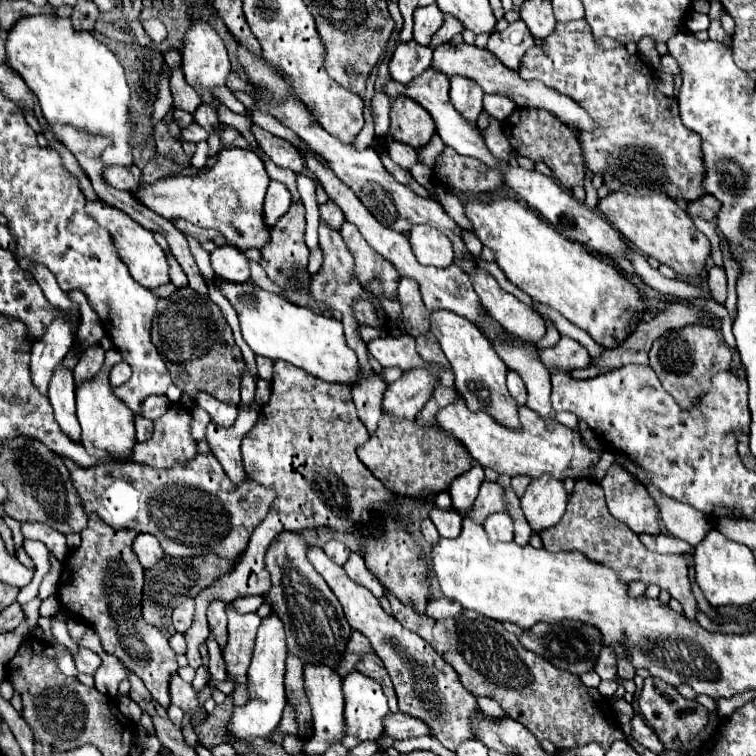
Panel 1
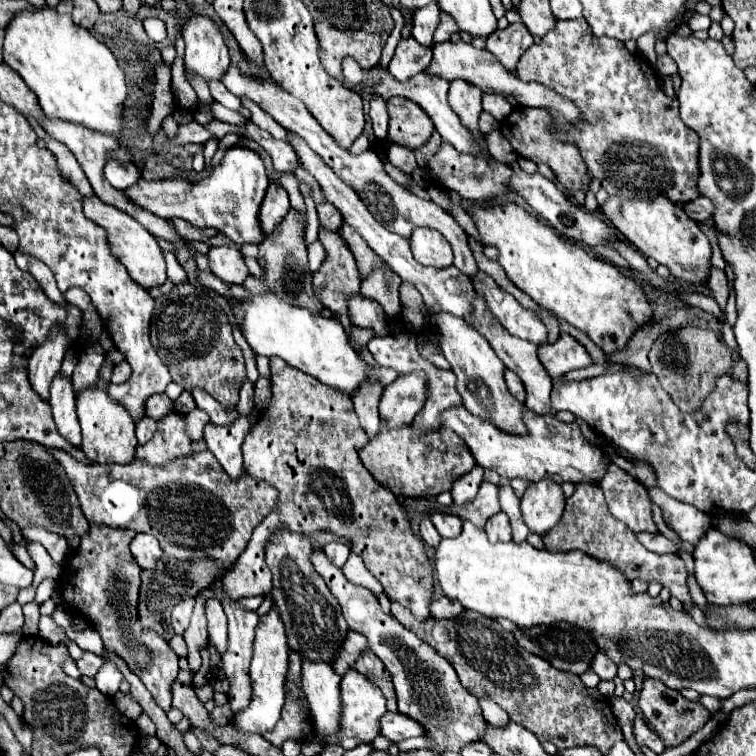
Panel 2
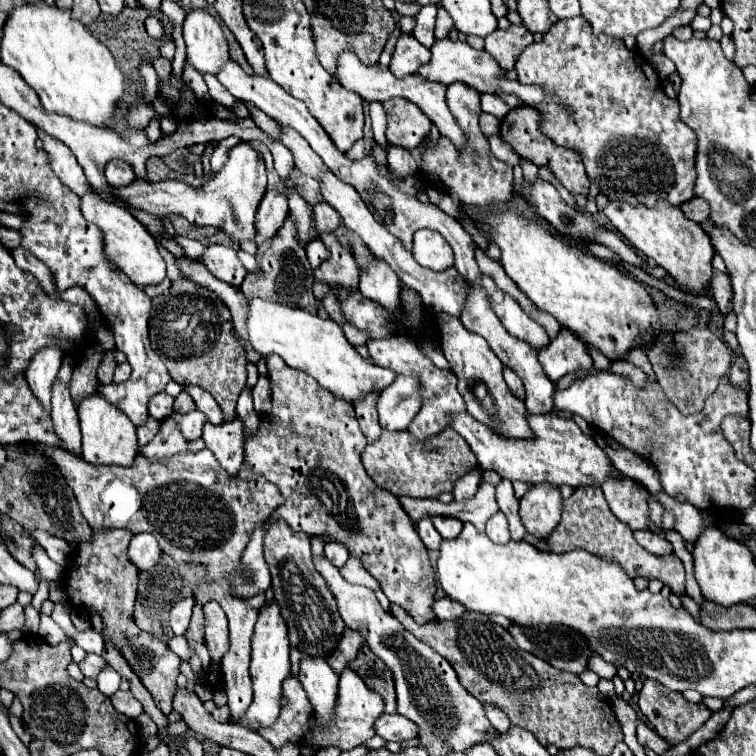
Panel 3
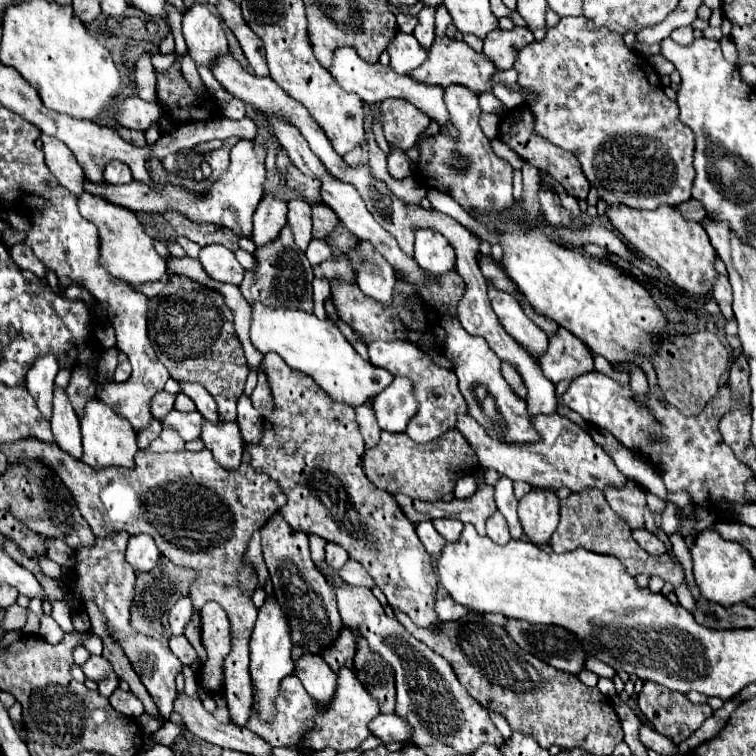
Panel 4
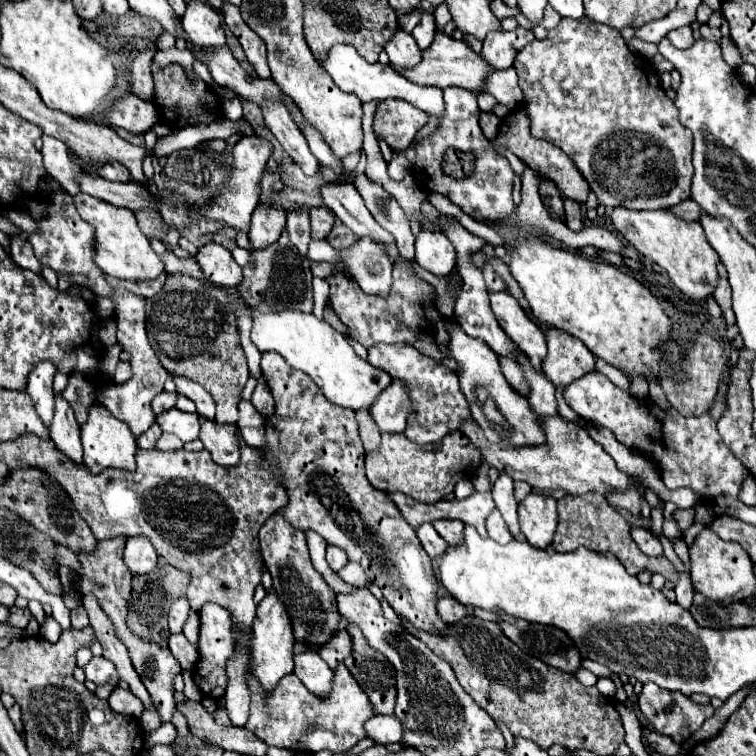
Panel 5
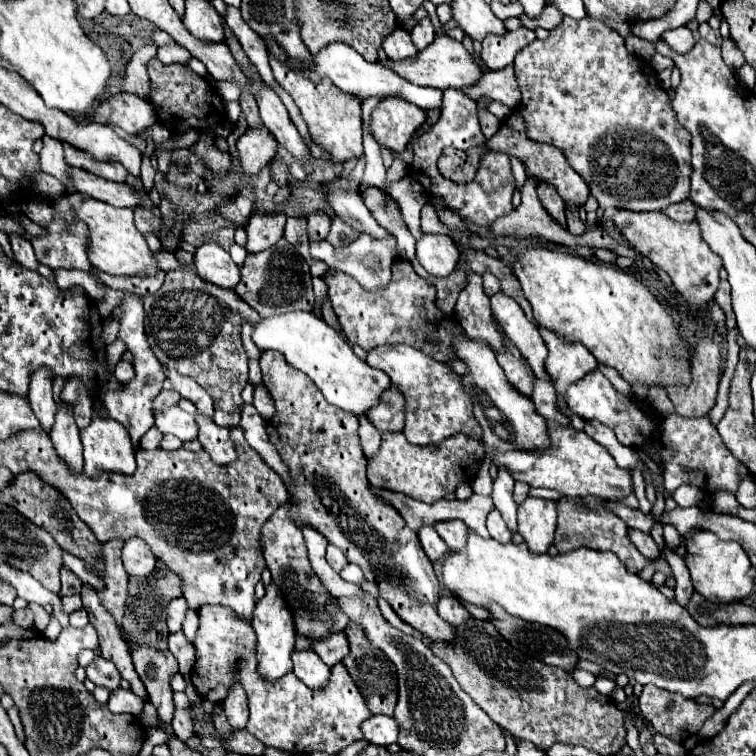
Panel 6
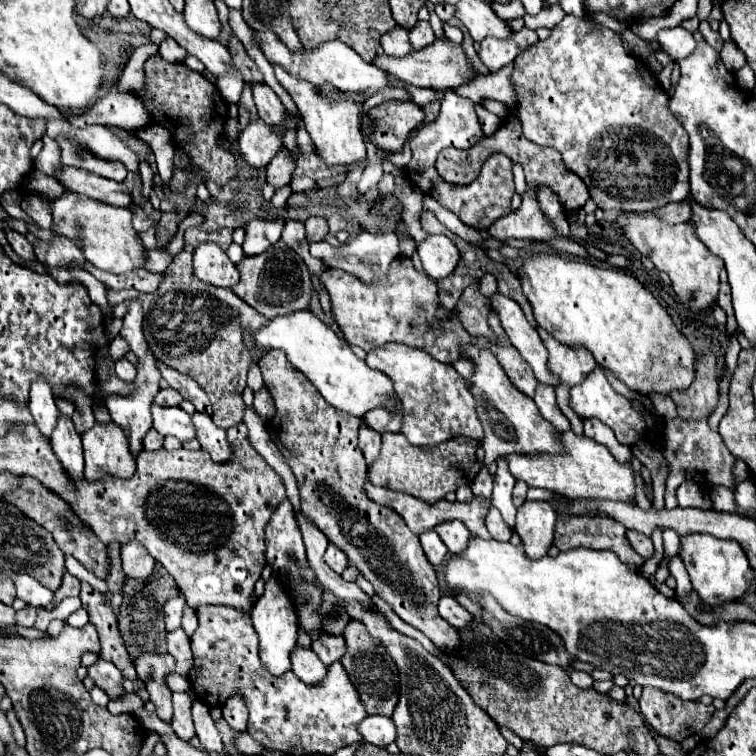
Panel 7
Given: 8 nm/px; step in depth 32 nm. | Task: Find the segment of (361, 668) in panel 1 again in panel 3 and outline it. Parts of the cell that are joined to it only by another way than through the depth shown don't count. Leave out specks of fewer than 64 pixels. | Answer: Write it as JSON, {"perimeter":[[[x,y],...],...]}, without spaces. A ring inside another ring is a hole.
{"perimeter":[[[364,646],[360,650],[360,656],[352,660],[350,668],[358,672],[364,682],[368,682],[370,688],[380,692],[380,696],[386,702],[386,712],[394,714],[396,712],[396,694],[394,694],[394,682],[392,682],[392,672],[386,668],[386,664],[368,648]]]}

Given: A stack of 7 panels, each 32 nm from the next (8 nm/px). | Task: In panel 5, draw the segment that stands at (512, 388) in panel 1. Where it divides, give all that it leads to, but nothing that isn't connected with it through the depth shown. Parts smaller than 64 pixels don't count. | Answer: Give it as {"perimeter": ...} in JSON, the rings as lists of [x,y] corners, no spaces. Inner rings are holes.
{"perimeter":[[[500,360],[504,378],[508,380],[508,384],[520,394],[520,396],[528,396],[528,384],[524,384],[524,374],[520,372],[520,368],[516,368],[516,364],[512,364],[512,360]]]}

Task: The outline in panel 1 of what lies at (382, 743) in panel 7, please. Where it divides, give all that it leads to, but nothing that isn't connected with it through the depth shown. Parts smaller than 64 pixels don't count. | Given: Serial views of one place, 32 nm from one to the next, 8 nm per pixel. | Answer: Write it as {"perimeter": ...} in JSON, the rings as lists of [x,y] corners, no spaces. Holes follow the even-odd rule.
{"perimeter":[[[396,712],[388,714],[388,720],[384,720],[384,734],[394,740],[408,740],[416,736],[432,736],[432,730],[424,720],[418,720],[404,712]]]}

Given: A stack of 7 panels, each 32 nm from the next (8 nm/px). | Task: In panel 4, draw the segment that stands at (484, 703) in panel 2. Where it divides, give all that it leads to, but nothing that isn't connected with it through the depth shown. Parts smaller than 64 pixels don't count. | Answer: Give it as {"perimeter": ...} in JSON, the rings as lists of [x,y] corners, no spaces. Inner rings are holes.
{"perimeter":[[[489,712],[489,716],[496,728],[502,734],[503,738],[505,740],[509,740],[511,738],[512,731],[506,719],[502,715],[493,712]]]}

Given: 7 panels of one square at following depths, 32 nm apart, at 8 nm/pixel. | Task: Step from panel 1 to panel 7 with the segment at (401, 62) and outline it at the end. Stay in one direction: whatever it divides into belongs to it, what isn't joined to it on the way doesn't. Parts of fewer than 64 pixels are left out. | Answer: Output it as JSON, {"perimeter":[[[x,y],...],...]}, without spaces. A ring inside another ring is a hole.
{"perimeter":[[[396,26],[394,32],[384,34],[380,44],[382,44],[384,52],[388,56],[392,56],[392,58],[404,58],[404,56],[414,52],[414,48],[412,48],[412,44],[408,40],[408,30],[402,28],[402,26]]]}

